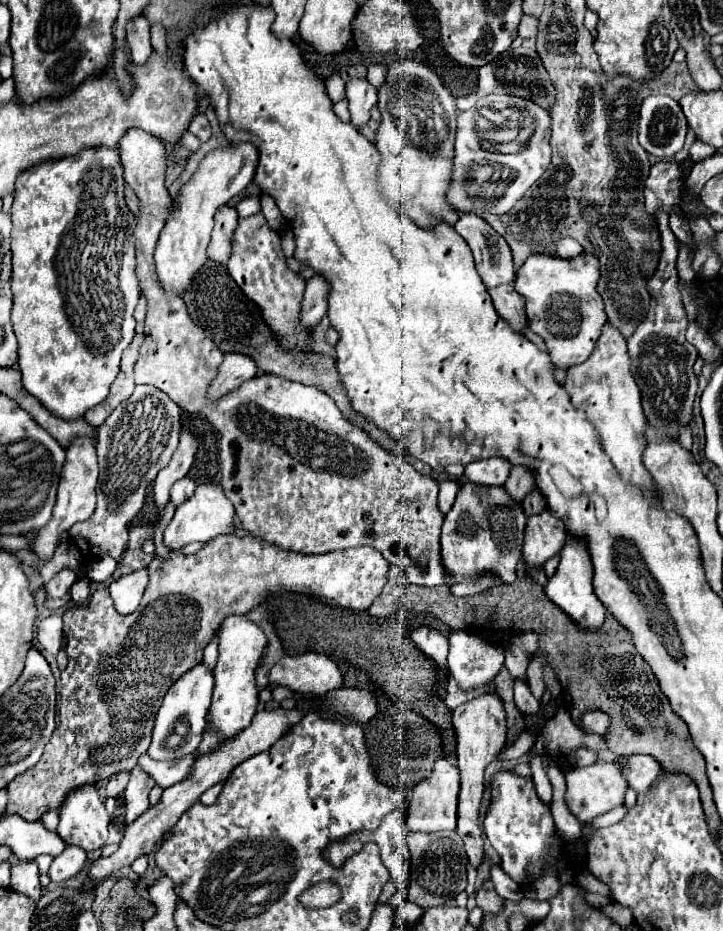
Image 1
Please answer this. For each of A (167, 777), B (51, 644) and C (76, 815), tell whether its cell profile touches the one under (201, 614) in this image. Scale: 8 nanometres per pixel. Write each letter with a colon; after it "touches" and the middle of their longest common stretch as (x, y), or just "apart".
A: touches (139, 757)
B: touches (62, 629)
C: touches (71, 790)

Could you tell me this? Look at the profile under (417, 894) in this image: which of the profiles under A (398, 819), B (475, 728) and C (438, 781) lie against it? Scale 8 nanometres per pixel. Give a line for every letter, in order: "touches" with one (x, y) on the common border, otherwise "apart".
A: touches (410, 860)
B: touches (463, 846)
C: touches (432, 831)

